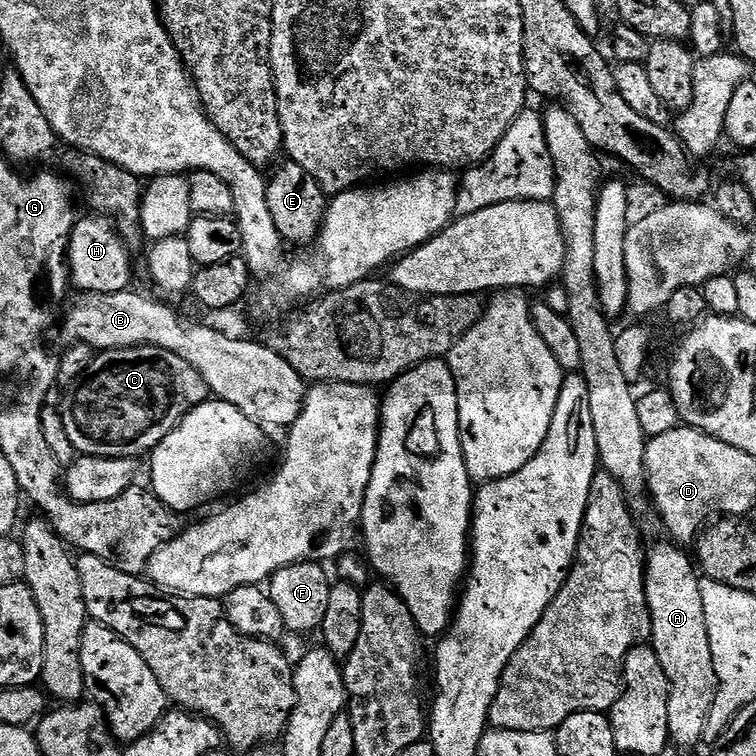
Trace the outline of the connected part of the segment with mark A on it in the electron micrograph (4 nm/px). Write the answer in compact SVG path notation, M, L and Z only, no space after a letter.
M675 542L647 549L644 565L646 600L652 623L650 646L668 679L668 735L677 749L692 748L704 736L718 703L716 659L710 650L706 610L702 606L701 573Z

